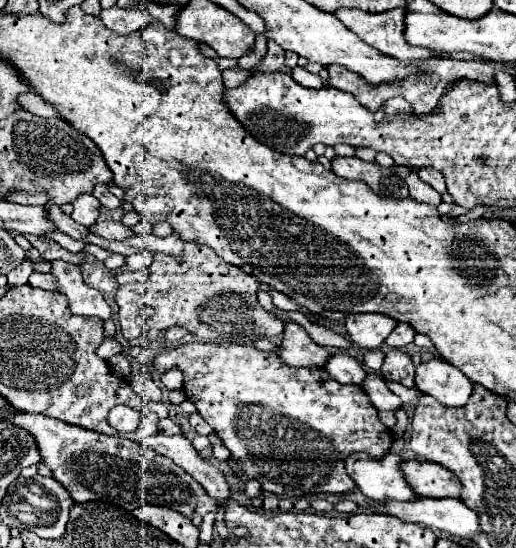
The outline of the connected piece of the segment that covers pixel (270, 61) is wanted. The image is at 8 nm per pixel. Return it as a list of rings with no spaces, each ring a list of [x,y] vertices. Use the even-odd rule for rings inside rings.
[[[272,39],[268,41],[268,51],[266,55],[262,57],[262,61],[250,69],[250,75],[256,75],[256,73],[274,73],[274,71],[280,71],[284,67],[284,49],[278,47]]]

